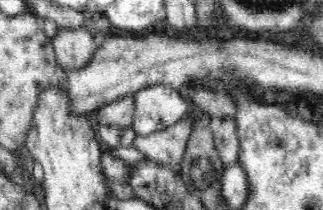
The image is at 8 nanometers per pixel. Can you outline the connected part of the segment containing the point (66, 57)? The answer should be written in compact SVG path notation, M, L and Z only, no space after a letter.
M60 27L51 39L58 65L64 72L78 71L86 67L92 61L100 39L102 37L95 37L93 28L90 27Z

